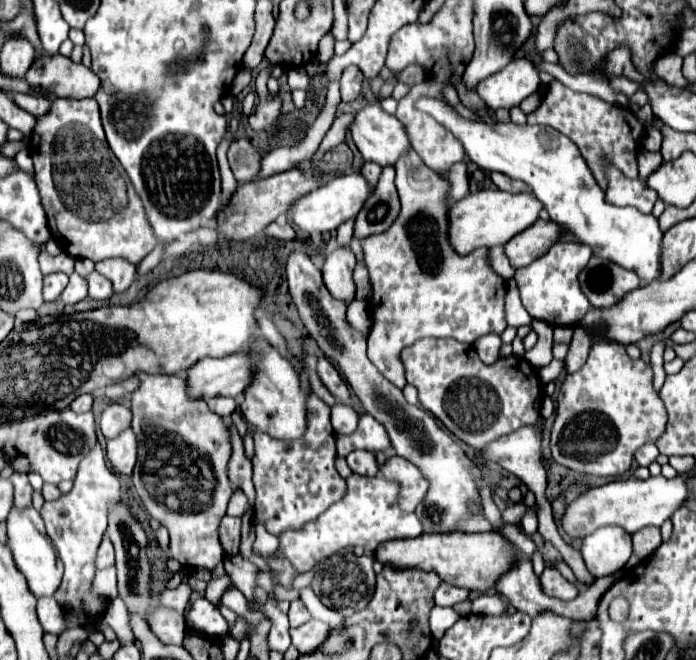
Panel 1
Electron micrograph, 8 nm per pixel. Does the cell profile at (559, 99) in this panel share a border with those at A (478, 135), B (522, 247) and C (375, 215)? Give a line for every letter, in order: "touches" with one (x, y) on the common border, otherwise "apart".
A: touches (577, 149)
B: apart
C: apart

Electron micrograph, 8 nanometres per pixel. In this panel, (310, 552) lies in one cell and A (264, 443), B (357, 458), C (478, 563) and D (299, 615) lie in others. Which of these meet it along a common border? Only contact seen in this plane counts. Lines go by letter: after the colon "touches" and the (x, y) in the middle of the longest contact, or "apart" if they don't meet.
A: touches (321, 514)
B: touches (366, 475)
C: touches (397, 538)
D: apart

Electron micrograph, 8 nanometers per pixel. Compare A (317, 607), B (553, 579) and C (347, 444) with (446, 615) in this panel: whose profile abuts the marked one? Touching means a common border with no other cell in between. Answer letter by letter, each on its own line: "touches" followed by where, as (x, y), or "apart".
A: apart
B: apart
C: apart

